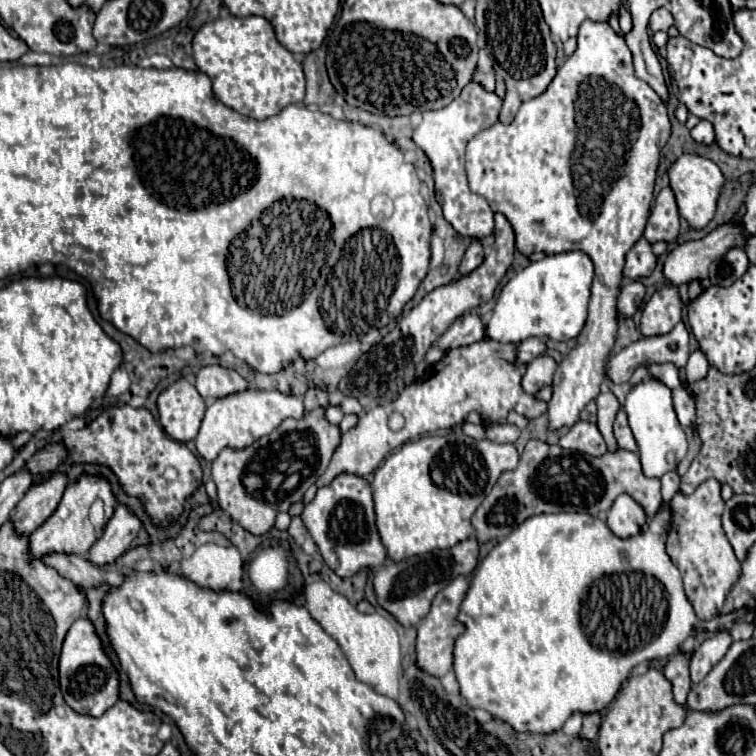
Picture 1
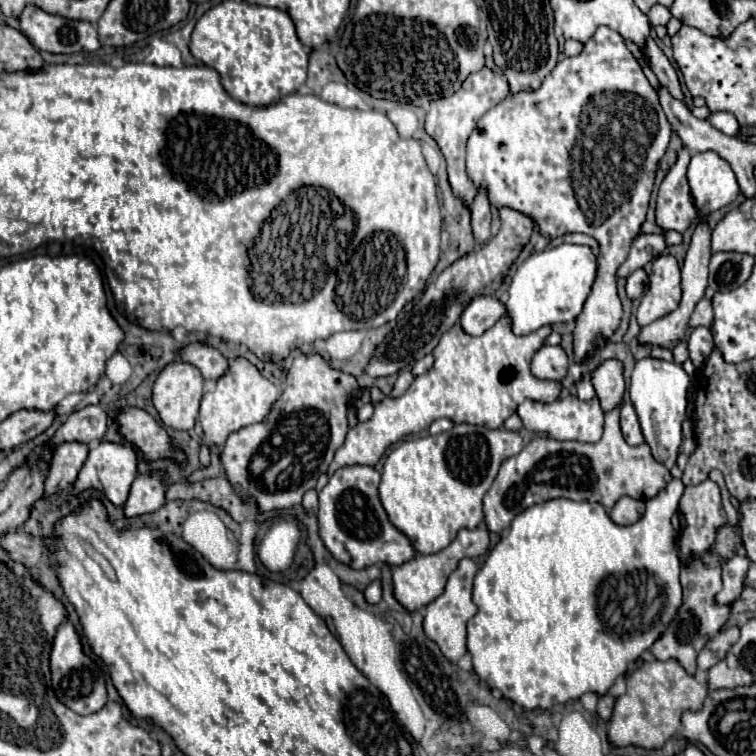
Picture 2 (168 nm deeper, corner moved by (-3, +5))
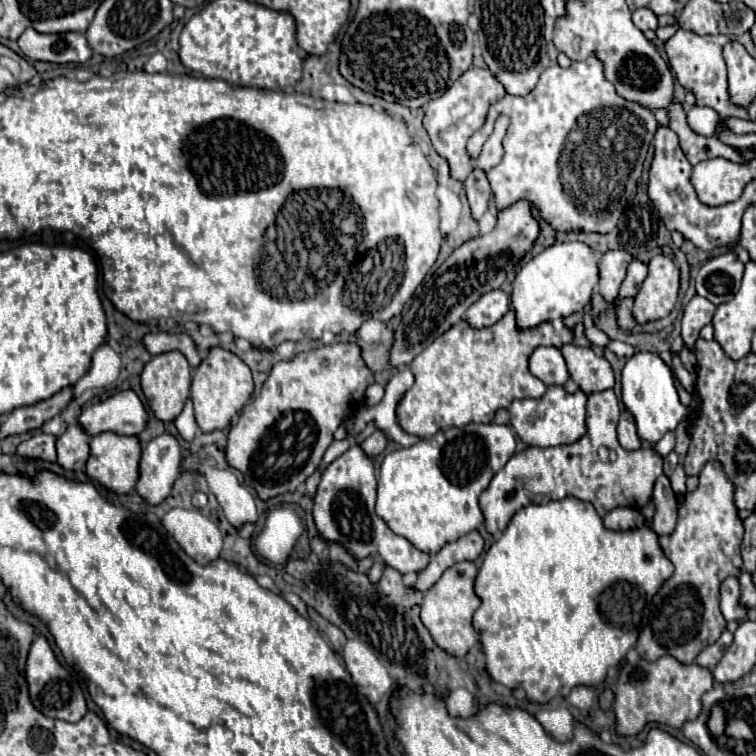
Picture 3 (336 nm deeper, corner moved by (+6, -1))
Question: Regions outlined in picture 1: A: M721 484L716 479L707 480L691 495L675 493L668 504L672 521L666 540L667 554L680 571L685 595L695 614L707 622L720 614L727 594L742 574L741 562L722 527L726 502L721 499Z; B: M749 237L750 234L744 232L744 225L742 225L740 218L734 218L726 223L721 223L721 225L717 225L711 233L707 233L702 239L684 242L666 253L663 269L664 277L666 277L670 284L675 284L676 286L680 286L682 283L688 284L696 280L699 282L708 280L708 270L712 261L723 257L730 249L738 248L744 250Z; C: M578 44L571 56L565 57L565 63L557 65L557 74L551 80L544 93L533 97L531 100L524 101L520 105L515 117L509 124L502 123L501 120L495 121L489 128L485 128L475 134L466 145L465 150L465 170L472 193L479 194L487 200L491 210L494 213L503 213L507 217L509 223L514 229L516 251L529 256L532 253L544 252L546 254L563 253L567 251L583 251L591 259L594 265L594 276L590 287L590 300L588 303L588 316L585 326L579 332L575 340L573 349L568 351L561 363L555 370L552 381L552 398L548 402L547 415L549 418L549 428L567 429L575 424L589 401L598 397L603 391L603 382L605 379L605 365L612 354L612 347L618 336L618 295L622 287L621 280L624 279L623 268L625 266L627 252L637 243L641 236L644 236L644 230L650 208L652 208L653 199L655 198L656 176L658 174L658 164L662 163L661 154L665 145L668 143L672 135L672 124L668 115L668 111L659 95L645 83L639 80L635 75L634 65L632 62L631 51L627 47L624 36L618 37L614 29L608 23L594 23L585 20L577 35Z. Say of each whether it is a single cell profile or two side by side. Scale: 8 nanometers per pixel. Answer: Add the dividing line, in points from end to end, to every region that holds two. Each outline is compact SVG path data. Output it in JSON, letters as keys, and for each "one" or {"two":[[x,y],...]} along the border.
{"A":"one","B":"one","C":"one"}

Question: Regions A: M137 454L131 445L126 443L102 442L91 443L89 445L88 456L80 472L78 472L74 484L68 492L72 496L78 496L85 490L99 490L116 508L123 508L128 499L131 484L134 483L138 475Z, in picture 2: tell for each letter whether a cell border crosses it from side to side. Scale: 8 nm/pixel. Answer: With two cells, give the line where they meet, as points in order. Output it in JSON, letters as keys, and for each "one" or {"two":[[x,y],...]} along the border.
{"A":"one"}

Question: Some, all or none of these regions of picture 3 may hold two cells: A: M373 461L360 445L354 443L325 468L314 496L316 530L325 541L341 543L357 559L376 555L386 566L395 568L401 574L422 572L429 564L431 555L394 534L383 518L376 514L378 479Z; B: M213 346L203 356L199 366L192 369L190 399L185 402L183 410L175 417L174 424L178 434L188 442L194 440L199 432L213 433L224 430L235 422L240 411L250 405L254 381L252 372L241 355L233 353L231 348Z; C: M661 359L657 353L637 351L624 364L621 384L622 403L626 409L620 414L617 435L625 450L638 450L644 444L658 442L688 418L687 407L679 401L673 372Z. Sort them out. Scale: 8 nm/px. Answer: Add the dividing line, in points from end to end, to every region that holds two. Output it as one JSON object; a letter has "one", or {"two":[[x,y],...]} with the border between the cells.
{"A":"one","B":{"two":[[191,399],[193,415],[200,431]]},"C":{"two":[[625,409],[634,417],[636,434],[645,443]]}}

